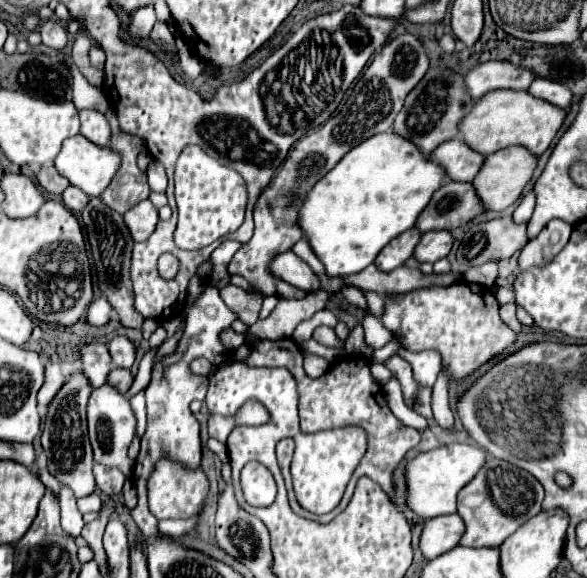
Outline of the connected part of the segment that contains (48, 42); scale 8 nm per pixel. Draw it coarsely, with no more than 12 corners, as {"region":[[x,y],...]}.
{"region":[[43,22],[39,28],[45,46],[65,48],[67,30],[61,22]]}

